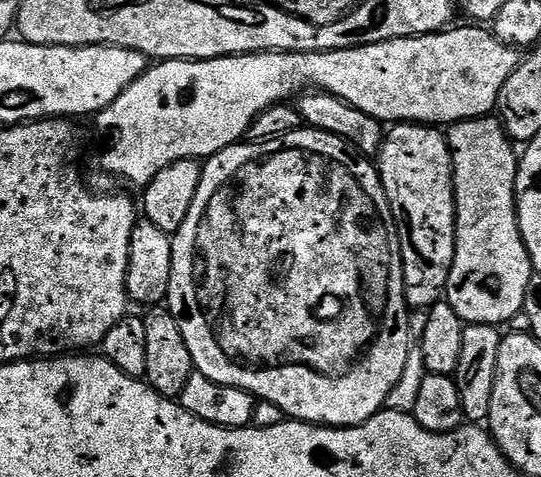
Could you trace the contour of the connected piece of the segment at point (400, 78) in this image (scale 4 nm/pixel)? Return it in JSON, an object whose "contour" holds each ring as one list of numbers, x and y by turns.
{"contour":[[468,25,458,30,446,28,435,34,396,38,350,50,316,50,310,54,271,50,260,54,232,54,230,58,158,61,150,65,135,84,127,87,115,104,96,115,97,162,107,173,118,174,138,188,144,188,160,170,181,158,204,160,240,143,248,135,250,124,264,110,310,88,334,94,382,124,452,124,466,122,469,118,484,118,496,107,499,92,503,84,507,84,507,76,515,72,523,54,518,47,499,41,492,29]]}

